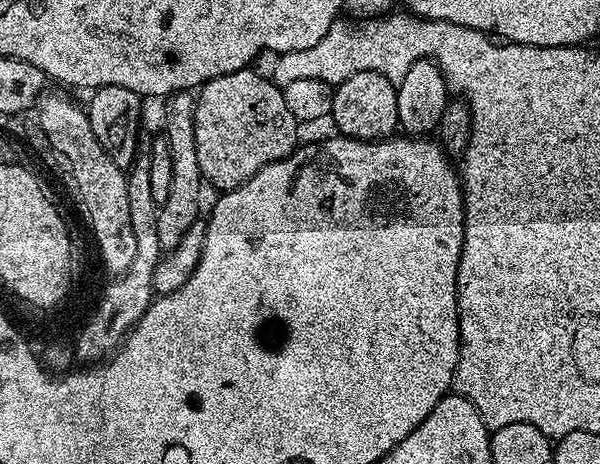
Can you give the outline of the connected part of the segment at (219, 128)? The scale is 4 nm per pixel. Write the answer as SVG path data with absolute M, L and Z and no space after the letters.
M245 67L240 72L230 72L213 78L198 89L194 97L196 152L200 174L208 185L216 184L219 190L240 188L246 180L253 178L253 174L257 174L265 166L291 155L300 143L301 124L293 114L289 114L289 106L285 106L282 88L266 75L258 76L251 71L250 67Z

